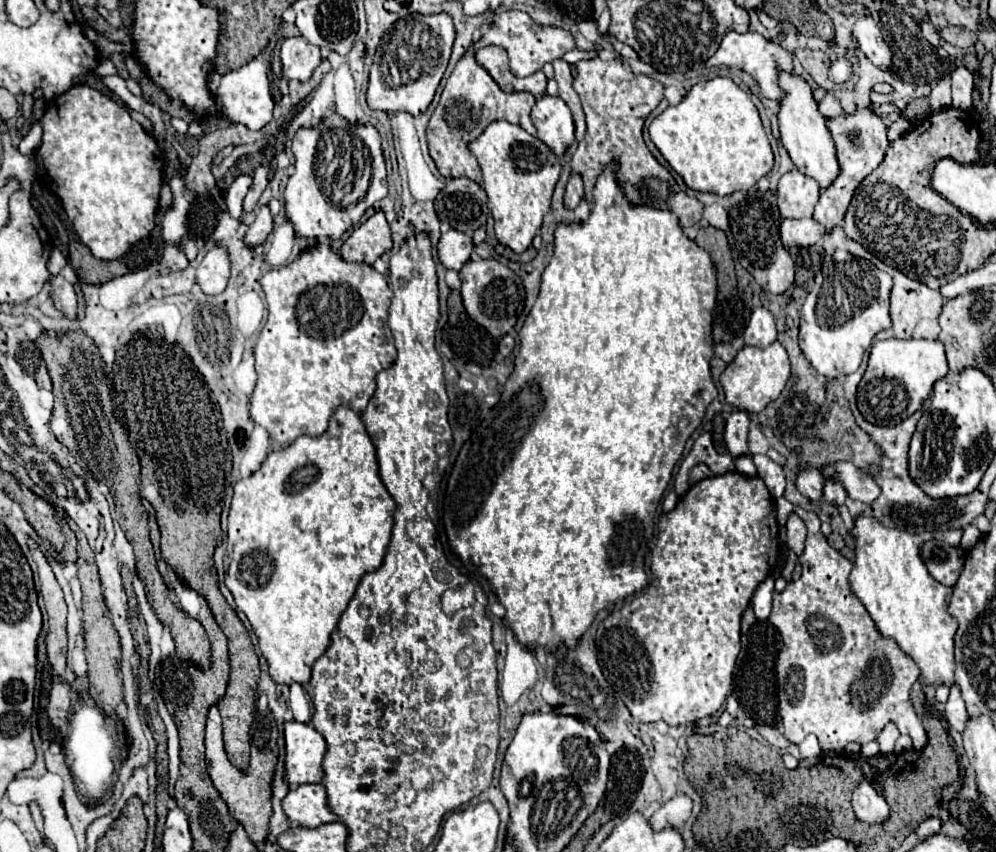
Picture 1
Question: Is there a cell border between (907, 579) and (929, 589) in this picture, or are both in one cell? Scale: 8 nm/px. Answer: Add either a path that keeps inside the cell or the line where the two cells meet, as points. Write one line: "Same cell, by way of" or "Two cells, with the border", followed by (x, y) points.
Same cell, by way of (917, 591)

